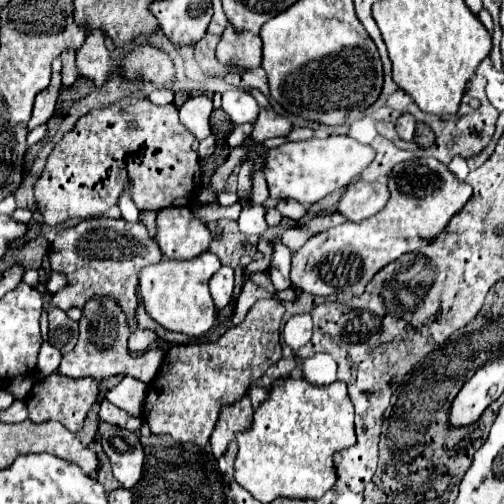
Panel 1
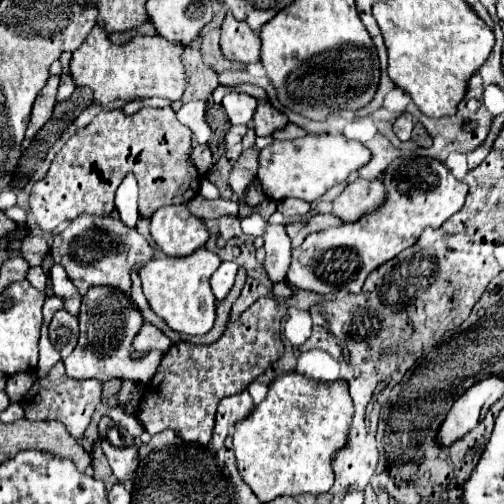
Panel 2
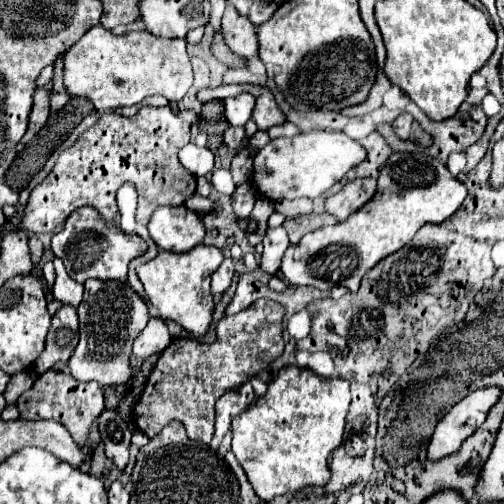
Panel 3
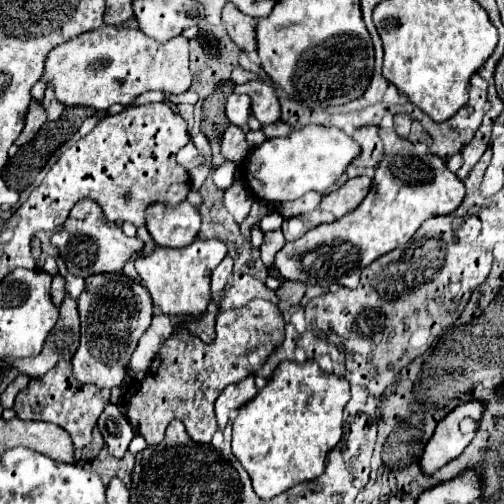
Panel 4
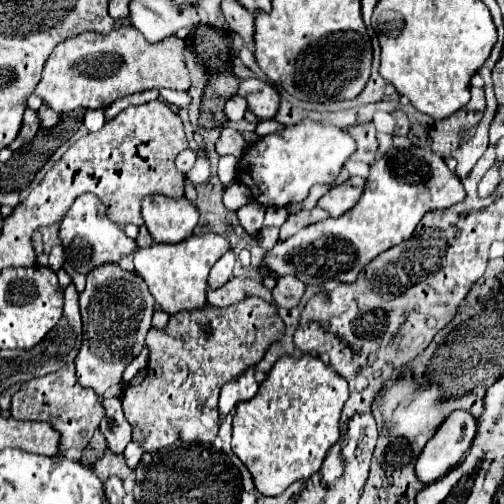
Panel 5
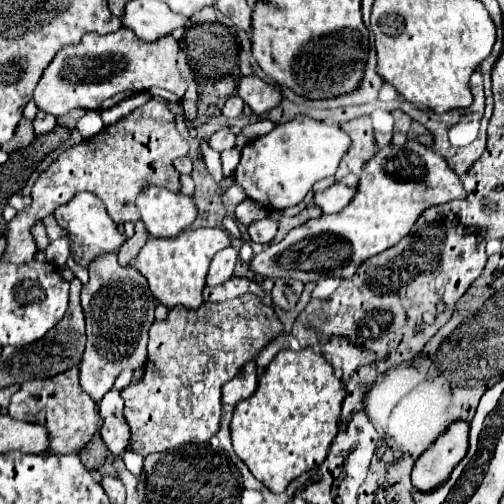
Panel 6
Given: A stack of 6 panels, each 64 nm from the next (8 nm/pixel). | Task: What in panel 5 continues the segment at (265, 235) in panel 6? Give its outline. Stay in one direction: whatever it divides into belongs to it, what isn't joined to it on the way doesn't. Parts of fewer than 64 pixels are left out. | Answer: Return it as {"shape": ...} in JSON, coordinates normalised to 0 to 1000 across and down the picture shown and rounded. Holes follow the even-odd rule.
{"shape":[[[532,448],[516,452],[516,460],[512,460],[512,484],[516,484],[524,496],[544,492],[548,480],[552,480],[552,452],[532,452]]]}

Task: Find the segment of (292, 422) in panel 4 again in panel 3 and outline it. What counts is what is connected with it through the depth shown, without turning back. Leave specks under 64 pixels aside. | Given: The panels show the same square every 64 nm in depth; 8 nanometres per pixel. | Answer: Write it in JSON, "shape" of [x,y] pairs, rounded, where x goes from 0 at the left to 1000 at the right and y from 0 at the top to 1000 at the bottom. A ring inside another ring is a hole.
{"shape":[[[563,726],[532,762],[532,778],[460,833],[460,897],[516,992],[532,996],[556,980],[651,956],[651,905],[679,877],[690,802],[694,770],[687,754],[639,750],[611,730]]]}

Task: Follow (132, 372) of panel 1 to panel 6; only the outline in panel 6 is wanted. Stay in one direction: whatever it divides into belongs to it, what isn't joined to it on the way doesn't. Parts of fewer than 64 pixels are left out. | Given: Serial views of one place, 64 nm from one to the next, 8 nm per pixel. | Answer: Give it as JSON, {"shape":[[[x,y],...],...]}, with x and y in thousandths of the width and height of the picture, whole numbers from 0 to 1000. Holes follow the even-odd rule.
{"shape":[[[230,500],[190,508],[190,516],[175,528],[175,540],[179,560],[163,571],[175,683],[159,722],[159,766],[194,806],[238,738],[286,730],[286,714],[294,710],[294,655],[306,643],[310,595],[286,548],[270,532],[238,528]]]}

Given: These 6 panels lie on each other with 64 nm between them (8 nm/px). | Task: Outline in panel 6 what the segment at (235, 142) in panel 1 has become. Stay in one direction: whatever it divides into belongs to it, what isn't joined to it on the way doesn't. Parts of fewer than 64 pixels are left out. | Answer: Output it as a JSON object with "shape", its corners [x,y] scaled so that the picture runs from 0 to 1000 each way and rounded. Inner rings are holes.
{"shape":[[[437,254],[433,262],[425,262],[421,270],[417,270],[417,294],[421,298],[429,298],[429,302],[444,302],[448,294],[464,294],[464,278],[468,278],[468,270],[452,258],[452,254]]]}

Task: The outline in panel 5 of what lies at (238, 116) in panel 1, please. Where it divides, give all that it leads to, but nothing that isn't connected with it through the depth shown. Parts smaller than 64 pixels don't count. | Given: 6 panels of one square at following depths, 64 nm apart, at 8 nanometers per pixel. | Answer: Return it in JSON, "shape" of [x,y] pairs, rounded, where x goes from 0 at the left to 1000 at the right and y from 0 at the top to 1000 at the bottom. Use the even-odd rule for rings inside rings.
{"shape":[[[460,190],[452,202],[448,202],[448,230],[452,238],[460,242],[472,242],[484,234],[484,222],[488,222],[488,198],[480,190]]]}

